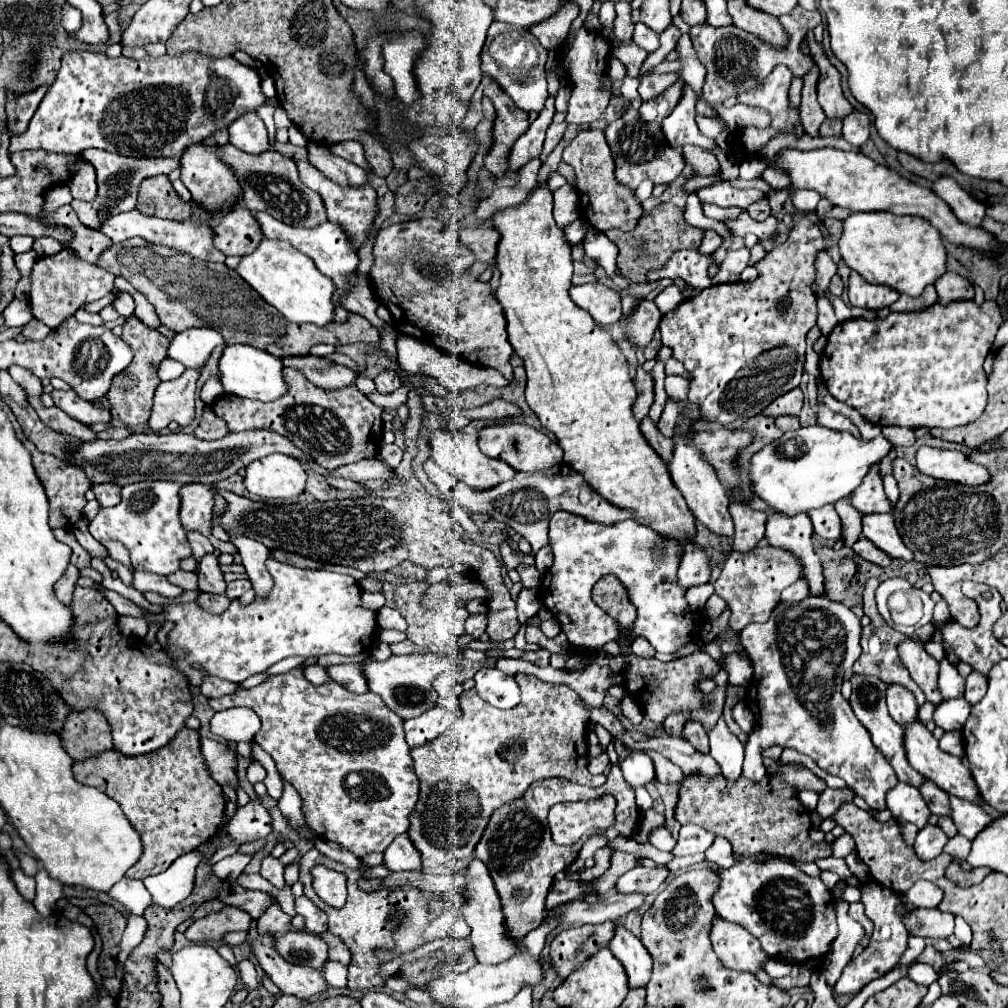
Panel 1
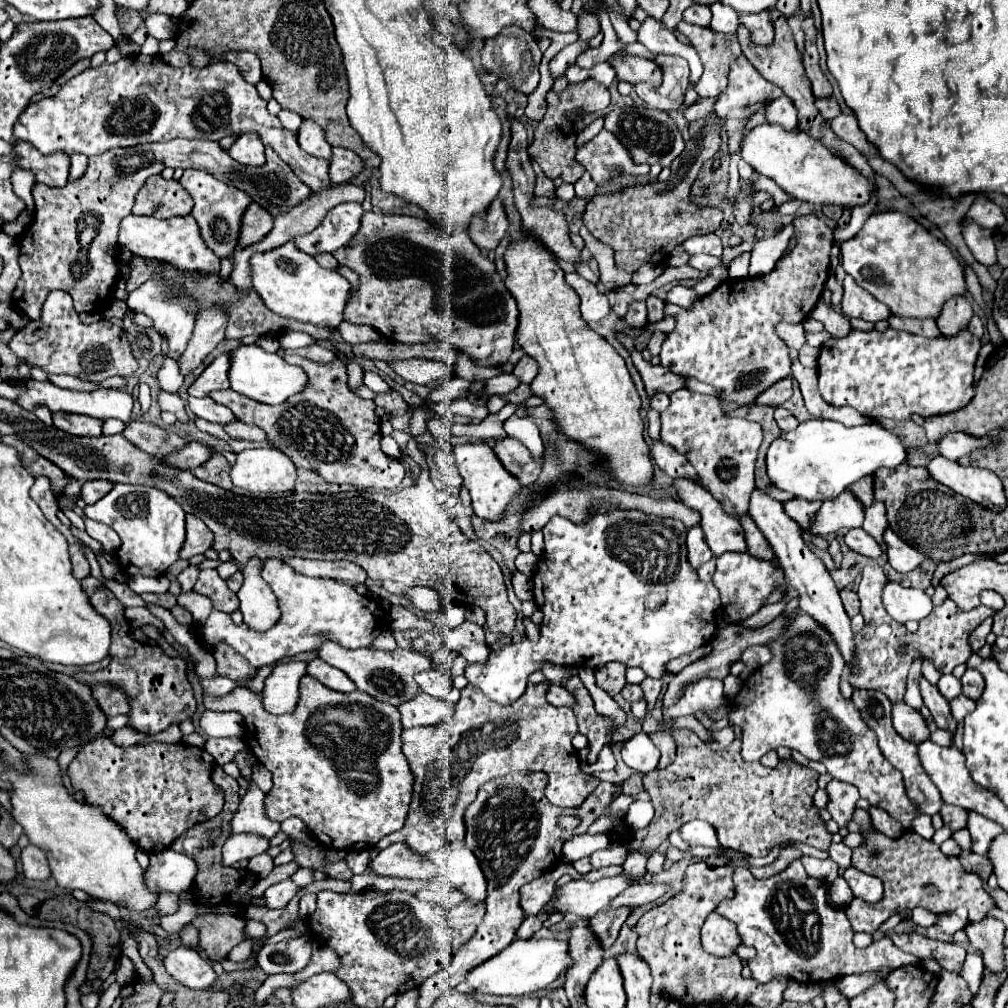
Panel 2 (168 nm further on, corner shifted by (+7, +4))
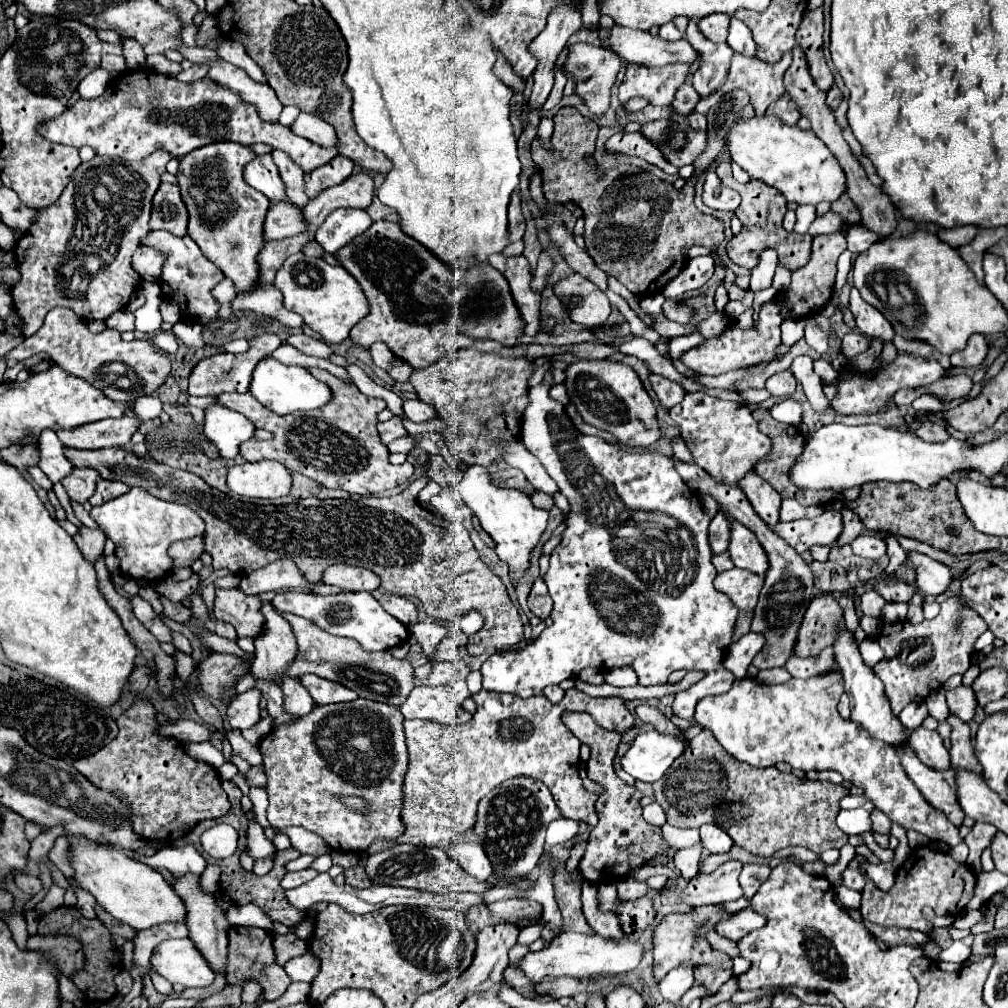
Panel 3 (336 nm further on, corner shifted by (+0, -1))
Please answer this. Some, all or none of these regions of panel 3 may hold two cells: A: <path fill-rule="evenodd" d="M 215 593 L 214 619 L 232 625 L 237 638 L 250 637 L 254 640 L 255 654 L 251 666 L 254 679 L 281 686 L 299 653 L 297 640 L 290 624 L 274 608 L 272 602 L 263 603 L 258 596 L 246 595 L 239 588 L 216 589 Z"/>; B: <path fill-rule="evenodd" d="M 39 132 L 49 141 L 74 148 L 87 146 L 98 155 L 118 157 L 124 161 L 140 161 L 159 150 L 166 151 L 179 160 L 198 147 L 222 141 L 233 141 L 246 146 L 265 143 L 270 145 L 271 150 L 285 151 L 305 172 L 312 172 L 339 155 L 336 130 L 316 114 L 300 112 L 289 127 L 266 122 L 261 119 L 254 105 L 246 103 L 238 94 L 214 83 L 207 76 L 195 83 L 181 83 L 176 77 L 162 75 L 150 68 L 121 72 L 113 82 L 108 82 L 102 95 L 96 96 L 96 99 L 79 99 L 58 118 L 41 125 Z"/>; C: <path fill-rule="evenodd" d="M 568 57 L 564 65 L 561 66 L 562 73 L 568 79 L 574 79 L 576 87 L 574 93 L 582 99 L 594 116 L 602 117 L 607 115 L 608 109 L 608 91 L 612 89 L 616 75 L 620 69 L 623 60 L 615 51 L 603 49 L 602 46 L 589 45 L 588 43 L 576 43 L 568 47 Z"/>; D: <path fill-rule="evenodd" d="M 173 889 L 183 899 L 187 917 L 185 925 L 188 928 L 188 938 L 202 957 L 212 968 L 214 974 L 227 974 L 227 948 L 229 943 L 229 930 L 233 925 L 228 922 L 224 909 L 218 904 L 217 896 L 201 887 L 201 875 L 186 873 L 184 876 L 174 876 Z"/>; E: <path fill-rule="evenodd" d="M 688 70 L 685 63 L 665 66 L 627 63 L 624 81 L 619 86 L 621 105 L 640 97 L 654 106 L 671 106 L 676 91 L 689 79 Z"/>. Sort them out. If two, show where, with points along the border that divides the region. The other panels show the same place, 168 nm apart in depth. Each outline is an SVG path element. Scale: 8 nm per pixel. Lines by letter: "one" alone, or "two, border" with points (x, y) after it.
A: two, border (262, 602), (260, 604), (260, 612), (264, 619), (264, 629), (256, 638), (252, 639)
B: two, border (289, 127), (294, 133), (311, 142), (328, 147), (336, 146)
C: one
D: one
E: one

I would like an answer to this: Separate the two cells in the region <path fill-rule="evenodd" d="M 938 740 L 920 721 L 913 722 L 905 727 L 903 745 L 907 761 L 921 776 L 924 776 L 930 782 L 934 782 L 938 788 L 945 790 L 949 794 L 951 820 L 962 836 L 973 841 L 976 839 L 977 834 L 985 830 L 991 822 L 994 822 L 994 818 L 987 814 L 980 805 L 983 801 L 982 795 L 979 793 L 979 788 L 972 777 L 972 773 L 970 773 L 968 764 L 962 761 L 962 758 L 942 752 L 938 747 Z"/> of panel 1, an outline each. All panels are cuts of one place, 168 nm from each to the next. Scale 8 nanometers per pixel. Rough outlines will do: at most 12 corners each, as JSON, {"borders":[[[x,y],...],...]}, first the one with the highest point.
{"borders":[[[920,721],[905,727],[908,763],[949,796],[982,804],[962,758]],[[949,796],[951,820],[973,841],[994,818],[981,805]]]}

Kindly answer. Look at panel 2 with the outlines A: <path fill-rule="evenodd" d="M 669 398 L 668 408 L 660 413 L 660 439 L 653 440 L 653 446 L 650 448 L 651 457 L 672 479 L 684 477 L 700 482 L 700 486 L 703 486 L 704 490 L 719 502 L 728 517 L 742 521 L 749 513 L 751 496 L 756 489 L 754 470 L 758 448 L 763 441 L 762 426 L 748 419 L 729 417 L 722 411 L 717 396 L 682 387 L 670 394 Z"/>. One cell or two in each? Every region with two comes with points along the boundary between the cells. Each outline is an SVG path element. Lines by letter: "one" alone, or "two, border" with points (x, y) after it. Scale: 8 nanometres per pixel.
A: two, border (659, 439), (672, 445), (687, 460), (698, 480)

